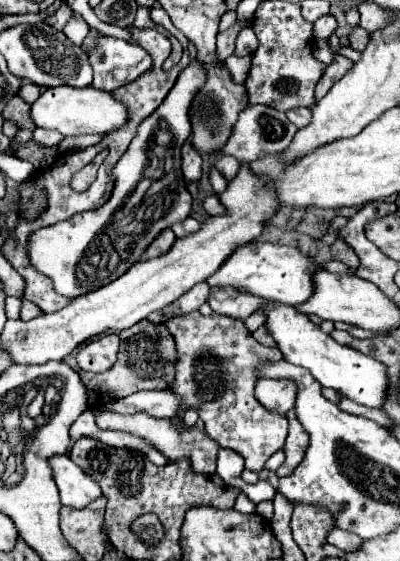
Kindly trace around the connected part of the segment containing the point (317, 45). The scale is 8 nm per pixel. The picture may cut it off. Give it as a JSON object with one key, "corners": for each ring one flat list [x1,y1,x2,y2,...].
{"corners":[[316,40,314,42,314,56,326,64,330,64,336,58,336,52,330,48,328,40]]}

